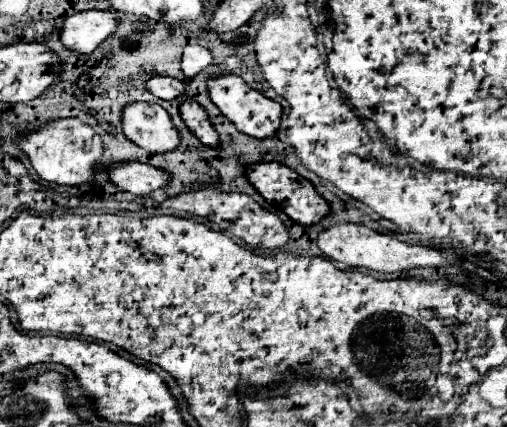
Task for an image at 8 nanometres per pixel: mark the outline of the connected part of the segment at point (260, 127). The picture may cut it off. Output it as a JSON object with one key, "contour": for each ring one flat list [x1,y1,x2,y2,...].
{"contour":[[222,76,218,80,210,80,208,84,210,98,212,102,220,108,220,112,236,124,236,128,248,136,260,138,260,140,270,140,276,138,276,132,280,128,280,118,282,118,282,106,276,100,266,98,258,90,252,90,242,78,238,76]]}

